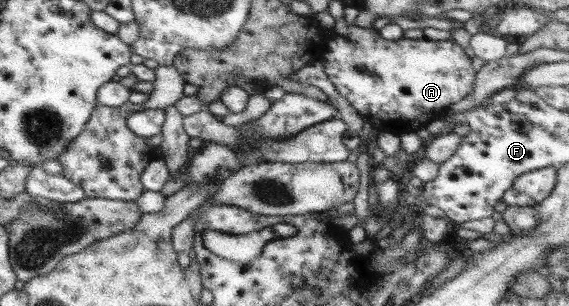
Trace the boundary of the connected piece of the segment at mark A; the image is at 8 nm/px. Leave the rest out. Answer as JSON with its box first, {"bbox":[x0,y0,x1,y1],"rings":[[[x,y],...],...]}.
{"bbox":[322,20,475,137],"rings":[[[340,20],[334,24],[331,35],[326,39],[326,49],[323,52],[322,56],[322,69],[324,69],[324,75],[330,84],[334,86],[334,88],[338,91],[338,94],[342,95],[342,98],[362,116],[364,121],[368,121],[368,124],[374,128],[376,134],[380,133],[392,133],[394,136],[399,137],[400,135],[415,132],[420,128],[426,128],[426,125],[431,120],[436,120],[442,118],[442,116],[446,113],[448,106],[454,104],[454,102],[458,102],[465,97],[465,95],[470,95],[472,92],[472,86],[474,86],[474,76],[475,71],[470,63],[471,59],[464,54],[463,49],[452,39],[442,39],[441,41],[431,41],[428,39],[418,39],[418,40],[408,40],[408,38],[402,38],[395,41],[388,41],[382,39],[378,30],[370,28],[362,28],[352,25],[342,24]]]}

